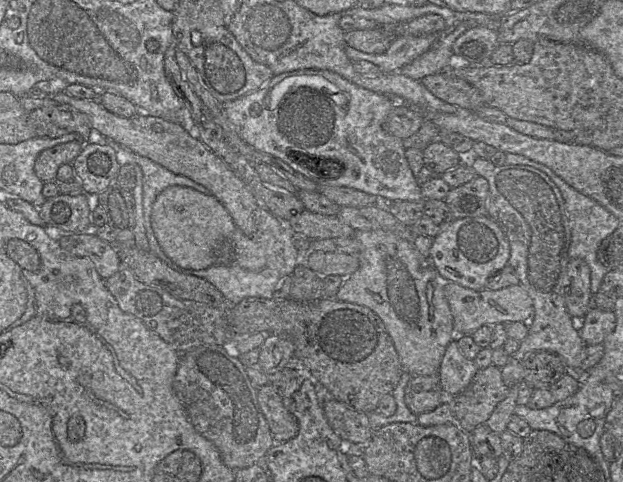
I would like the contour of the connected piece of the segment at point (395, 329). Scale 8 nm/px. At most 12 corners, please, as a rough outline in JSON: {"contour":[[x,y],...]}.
{"contour":[[355,231],[334,299],[382,320],[404,371],[455,340],[444,280],[411,240]]}

